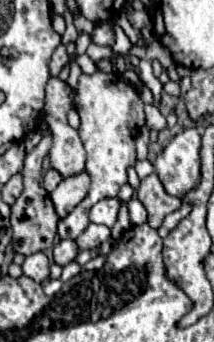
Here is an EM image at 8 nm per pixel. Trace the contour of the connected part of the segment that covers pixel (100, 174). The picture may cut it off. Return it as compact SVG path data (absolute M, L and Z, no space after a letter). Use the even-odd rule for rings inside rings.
M96 71L94 75L80 75L78 91L74 97L74 107L80 115L80 137L84 143L84 149L88 153L86 161L86 173L90 175L90 191L84 197L84 201L58 223L58 235L62 239L76 239L86 227L88 227L88 211L92 205L96 205L100 199L118 199L120 187L128 181L126 169L136 165L136 145L134 139L140 131L140 127L146 125L144 119L144 103L138 95L138 91L130 85L128 79L124 79L120 73L102 73Z

